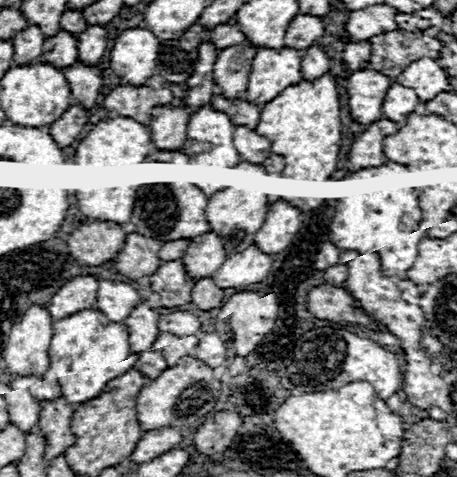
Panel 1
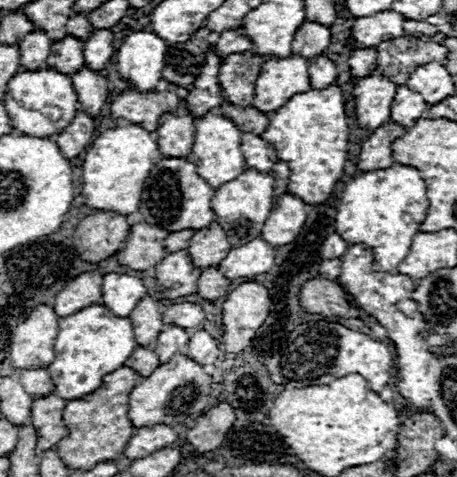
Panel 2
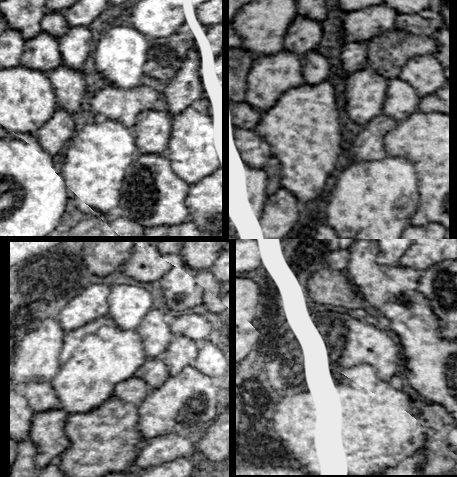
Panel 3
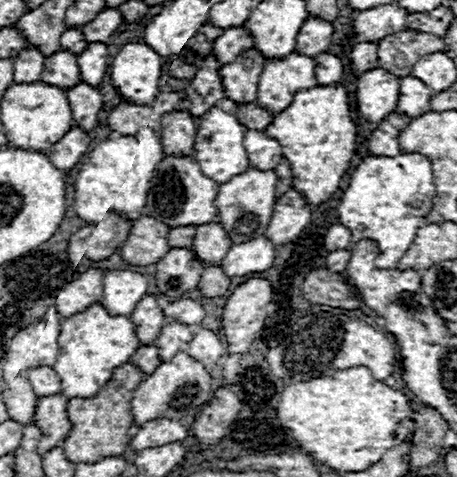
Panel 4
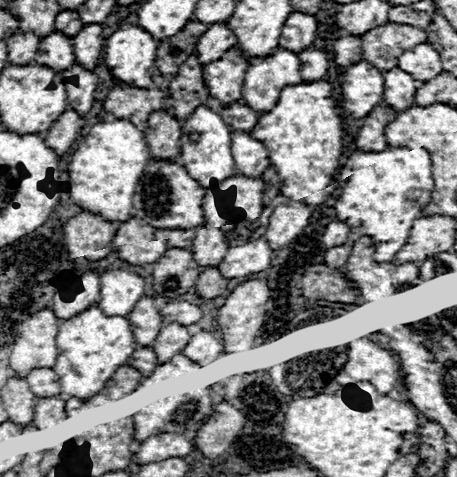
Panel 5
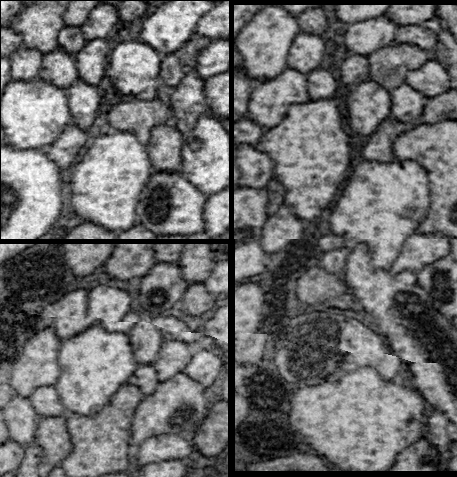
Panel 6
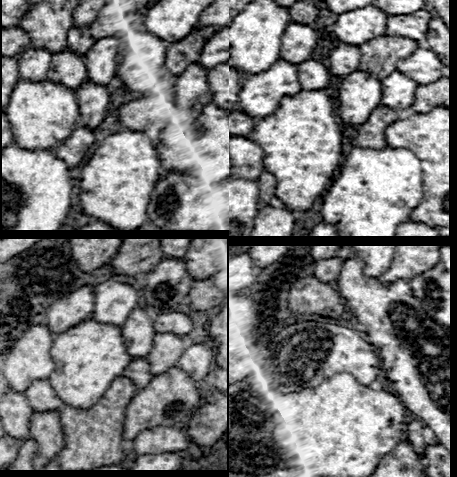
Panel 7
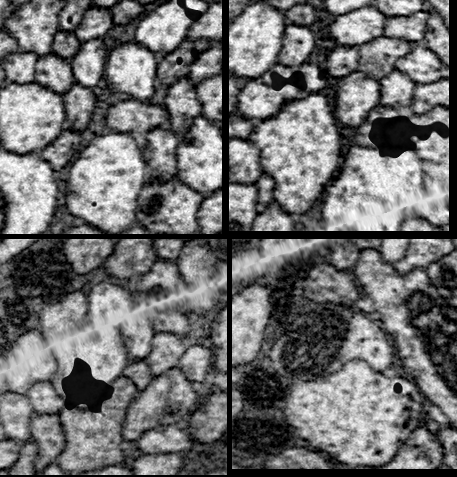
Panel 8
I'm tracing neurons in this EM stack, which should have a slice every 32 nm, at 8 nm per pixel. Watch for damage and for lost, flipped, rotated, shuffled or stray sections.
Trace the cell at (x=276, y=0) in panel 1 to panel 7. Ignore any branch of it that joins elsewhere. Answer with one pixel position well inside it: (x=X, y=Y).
(x=255, y=38)

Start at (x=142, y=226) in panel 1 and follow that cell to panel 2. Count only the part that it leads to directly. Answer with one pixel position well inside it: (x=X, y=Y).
(x=175, y=198)

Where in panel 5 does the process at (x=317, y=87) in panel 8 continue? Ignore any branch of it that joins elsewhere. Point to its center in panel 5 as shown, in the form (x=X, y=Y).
(x=314, y=66)

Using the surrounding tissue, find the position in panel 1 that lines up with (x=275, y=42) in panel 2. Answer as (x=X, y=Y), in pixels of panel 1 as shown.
(x=268, y=37)

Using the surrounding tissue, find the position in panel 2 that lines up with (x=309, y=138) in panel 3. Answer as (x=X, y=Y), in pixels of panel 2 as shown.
(x=317, y=144)

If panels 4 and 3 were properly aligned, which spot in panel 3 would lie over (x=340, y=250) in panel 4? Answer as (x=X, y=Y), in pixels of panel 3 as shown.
(x=342, y=249)

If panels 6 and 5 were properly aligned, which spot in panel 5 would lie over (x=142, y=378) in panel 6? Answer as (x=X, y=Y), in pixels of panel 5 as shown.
(x=140, y=362)

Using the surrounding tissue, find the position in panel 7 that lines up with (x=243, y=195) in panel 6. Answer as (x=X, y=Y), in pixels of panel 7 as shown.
(x=234, y=184)

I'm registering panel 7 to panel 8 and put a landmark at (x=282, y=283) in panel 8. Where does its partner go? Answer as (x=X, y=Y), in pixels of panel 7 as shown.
(x=267, y=295)

